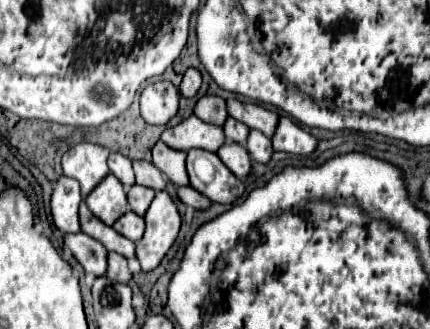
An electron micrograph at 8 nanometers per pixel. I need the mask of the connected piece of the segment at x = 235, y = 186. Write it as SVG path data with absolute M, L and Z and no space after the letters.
M190 149L186 157L186 169L190 185L216 203L234 203L242 193L244 185L232 171L228 171L216 153L204 149Z

